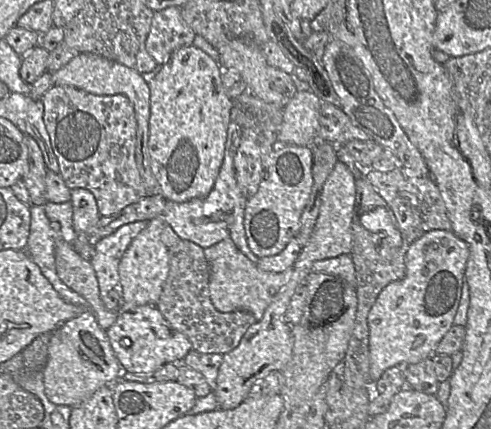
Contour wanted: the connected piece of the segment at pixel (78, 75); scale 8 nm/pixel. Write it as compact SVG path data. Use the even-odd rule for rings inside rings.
M81 53L70 60L58 71L52 72L55 85L72 86L95 95L125 95L134 107L137 121L135 159L143 182L150 194L160 194L158 183L152 172L148 153L150 88L143 74L118 62L106 59L93 53Z

